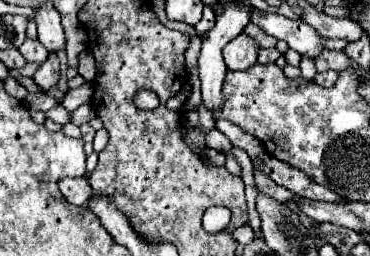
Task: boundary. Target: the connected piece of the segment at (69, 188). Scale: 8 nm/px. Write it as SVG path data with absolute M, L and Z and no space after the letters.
M63 178L59 182L59 188L65 200L75 206L85 206L91 198L91 186L87 178Z

